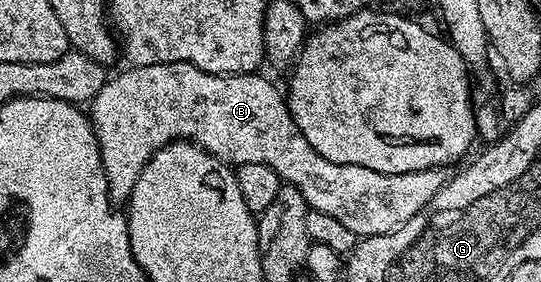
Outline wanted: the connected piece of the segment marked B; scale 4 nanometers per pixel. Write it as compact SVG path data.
M175 62L174 64L152 64L151 66L129 66L126 72L121 72L117 77L110 77L99 94L89 104L89 117L96 132L96 138L100 143L100 156L103 162L104 172L108 178L109 196L115 204L128 201L129 195L133 193L135 182L139 178L139 174L143 170L143 166L147 166L154 154L160 148L166 148L168 144L174 142L188 142L197 144L205 152L211 153L212 156L218 156L220 160L224 160L230 166L244 166L247 162L263 162L267 166L271 166L281 176L282 181L286 185L294 184L296 191L309 204L310 209L315 212L322 212L331 218L335 218L335 222L343 222L343 226L347 226L347 230L351 230L359 238L366 236L382 236L391 230L395 230L399 226L403 226L403 222L411 222L411 218L415 218L415 214L419 214L419 210L423 210L427 206L427 202L431 202L431 198L435 198L435 194L439 194L439 190L443 190L443 186L447 186L452 182L455 175L452 167L428 168L427 170L415 170L407 174L383 174L375 170L367 170L367 166L351 166L350 164L336 164L335 162L327 162L327 158L323 158L323 154L319 154L312 146L311 142L307 142L307 138L303 138L303 134L299 130L299 126L295 126L293 115L289 113L289 106L286 97L262 74L222 74L216 76L207 70L201 70L199 66L188 64L187 62Z

